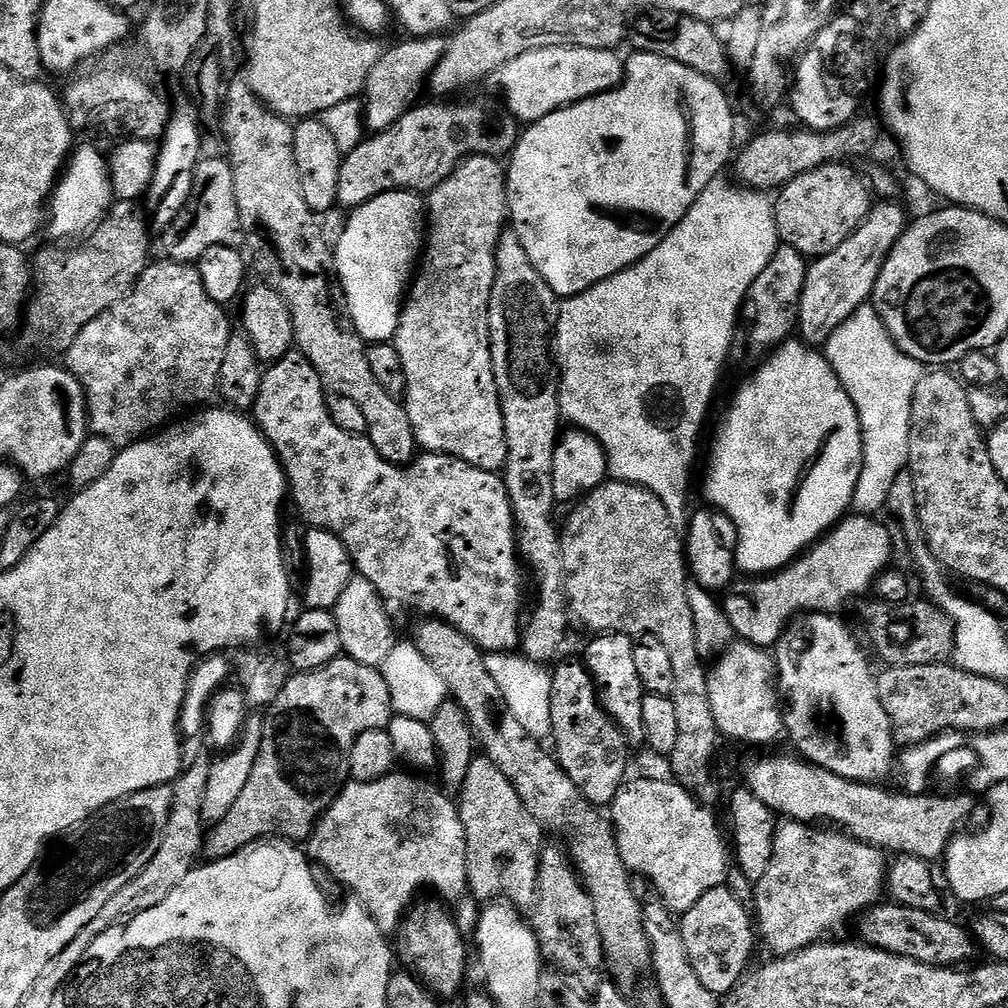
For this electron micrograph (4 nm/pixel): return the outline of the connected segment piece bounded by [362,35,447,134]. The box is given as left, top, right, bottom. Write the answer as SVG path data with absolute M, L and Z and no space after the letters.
M421 36L404 38L401 44L385 51L380 60L370 70L370 78L364 84L362 93L363 125L369 133L385 132L398 118L402 118L409 108L417 103L416 95L425 91L428 77L434 66L447 52L447 41L441 36Z

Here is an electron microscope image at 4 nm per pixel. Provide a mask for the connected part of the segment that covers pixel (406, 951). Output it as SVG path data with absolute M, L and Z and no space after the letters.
M417 899L412 907L408 909L394 936L394 939L396 939L396 944L394 940L394 956L399 963L401 960L405 964L401 965L411 975L415 976L433 996L439 998L441 1001L447 1002L447 1000L452 1000L459 994L460 987L464 984L464 975L468 972L468 948L470 952L470 944L458 932L456 918L450 911L449 905L443 899L435 899Z

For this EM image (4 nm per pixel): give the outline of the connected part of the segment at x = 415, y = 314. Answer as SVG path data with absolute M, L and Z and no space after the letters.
M472 154L469 155L468 159L462 161L438 187L427 193L426 247L423 249L418 271L411 281L406 293L406 299L401 307L398 330L394 337L398 355L402 358L402 366L406 370L406 390L402 397L402 403L406 414L410 418L410 426L414 430L417 445L424 452L441 452L443 456L457 456L459 460L470 466L494 473L499 473L503 469L508 457L502 406L500 405L500 395L498 394L498 386L492 369L492 351L490 350L490 338L488 337L488 307L490 306L490 294L496 277L496 247L498 246L498 238L506 231L506 221L509 219L508 186L505 176L505 169L499 159Z

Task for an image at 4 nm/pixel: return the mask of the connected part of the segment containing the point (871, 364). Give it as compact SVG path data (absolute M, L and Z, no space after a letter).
M871 303L854 310L854 314L830 334L822 351L854 402L863 434L863 468L852 508L857 515L873 517L887 507L895 478L907 469L914 390L920 381L922 366L896 345Z

